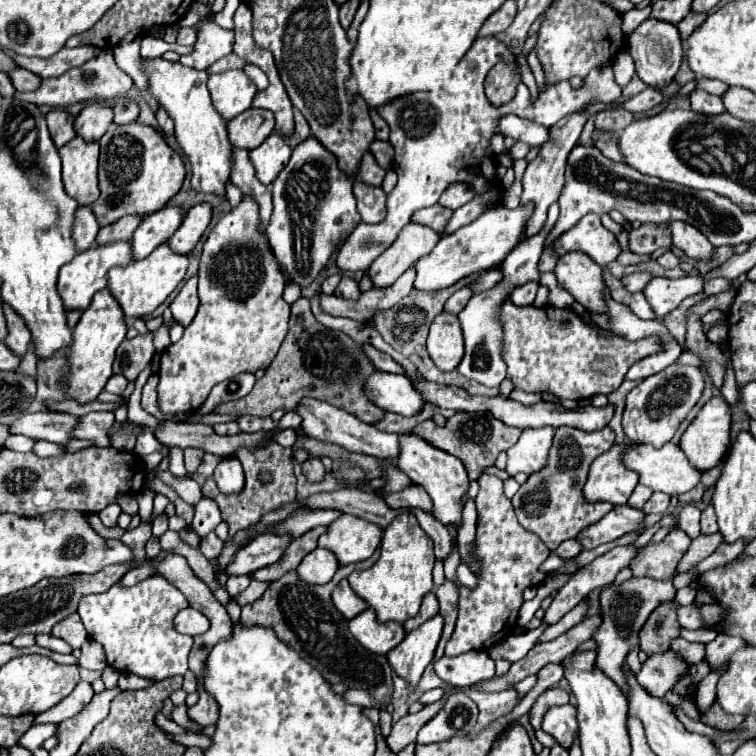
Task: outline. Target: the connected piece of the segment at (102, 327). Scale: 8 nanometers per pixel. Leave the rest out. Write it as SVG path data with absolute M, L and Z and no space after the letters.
M107 289L99 291L93 297L91 305L83 311L77 327L73 329L73 341L67 349L69 369L61 377L61 387L69 399L75 399L79 403L89 403L97 399L107 379L111 377L115 351L119 343L125 339L125 333L127 333L127 327L125 327L125 317L121 315L121 307L117 307L117 301L113 301Z

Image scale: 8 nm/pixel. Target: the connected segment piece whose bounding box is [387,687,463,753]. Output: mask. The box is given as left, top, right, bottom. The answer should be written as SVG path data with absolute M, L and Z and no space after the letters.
M459 687L449 689L449 691L445 691L445 695L443 695L437 703L431 703L429 707L423 707L419 713L405 715L405 717L401 717L397 723L393 723L391 735L387 737L387 743L389 743L391 751L393 751L393 753L399 753L405 745L415 743L415 737L417 737L419 729L421 729L425 723L429 723L429 719L433 719L433 715L437 715L437 709L441 709L441 703L443 703L449 695L455 695L455 693L463 693L463 689L459 689Z

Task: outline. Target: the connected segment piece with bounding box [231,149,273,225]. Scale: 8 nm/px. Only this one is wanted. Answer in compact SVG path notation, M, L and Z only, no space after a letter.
M235 149L233 153L235 153L235 165L233 165L233 173L231 173L231 183L235 187L239 187L243 191L243 195L249 195L257 201L259 213L261 213L261 223L269 225L271 211L273 211L269 187L265 187L263 183L257 181L255 169L249 163L249 151L247 149Z

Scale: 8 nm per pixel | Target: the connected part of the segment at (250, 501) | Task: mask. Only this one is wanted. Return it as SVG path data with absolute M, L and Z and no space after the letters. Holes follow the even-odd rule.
M271 443L271 445L265 445L261 449L255 449L255 451L239 449L237 459L241 461L241 465L245 469L245 489L241 493L237 493L237 495L221 493L211 477L203 485L203 495L217 501L221 515L223 515L223 521L229 523L231 537L239 529L255 525L261 519L261 515L265 515L265 511L275 511L277 507L296 499L296 477L293 465L291 465L291 449L285 449L277 443ZM261 471L267 471L271 475L271 481L261 481L259 479Z

